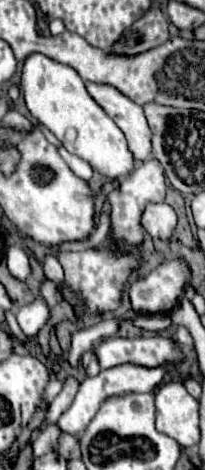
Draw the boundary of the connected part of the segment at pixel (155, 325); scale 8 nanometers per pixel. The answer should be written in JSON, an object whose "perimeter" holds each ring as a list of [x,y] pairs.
{"perimeter":[[[158,314],[152,317],[138,317],[132,320],[133,324],[147,331],[161,331],[172,325],[169,315]]]}

